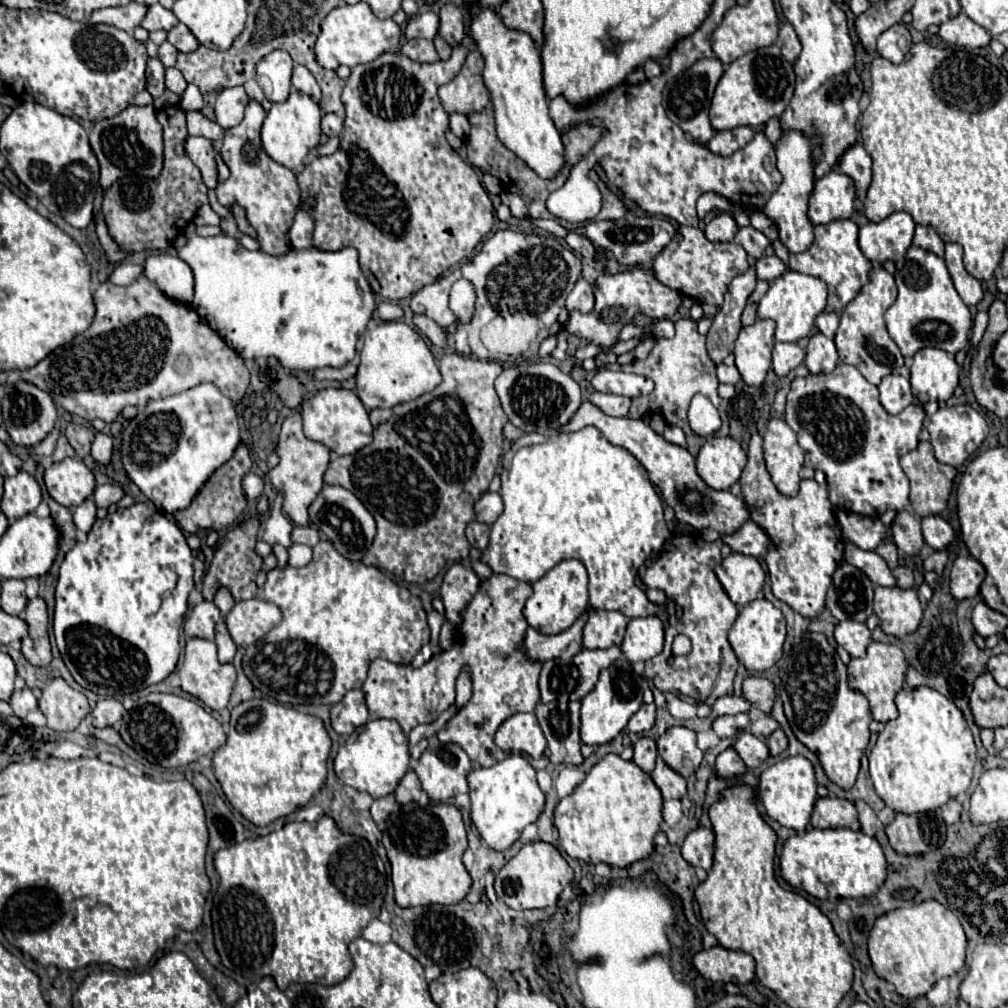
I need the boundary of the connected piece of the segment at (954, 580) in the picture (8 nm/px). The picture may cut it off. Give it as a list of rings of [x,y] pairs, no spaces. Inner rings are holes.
[[[957,558],[951,568],[951,594],[955,600],[973,598],[979,594],[979,586],[985,578],[985,568],[975,558]]]

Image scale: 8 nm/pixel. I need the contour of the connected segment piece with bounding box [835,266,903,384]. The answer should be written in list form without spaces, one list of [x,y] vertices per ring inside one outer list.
[[[873,268],[869,274],[869,284],[863,286],[863,290],[857,294],[855,300],[851,300],[839,320],[839,330],[835,334],[835,346],[839,352],[839,358],[845,364],[855,366],[871,384],[879,384],[887,374],[893,372],[893,368],[903,366],[903,354],[897,348],[897,344],[891,340],[885,328],[885,308],[897,300],[897,286],[893,276],[883,268]]]

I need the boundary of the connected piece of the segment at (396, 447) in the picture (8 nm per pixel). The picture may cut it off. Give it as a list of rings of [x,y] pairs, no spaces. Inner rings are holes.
[[[445,354],[439,360],[443,380],[433,392],[387,410],[371,410],[373,442],[353,456],[335,456],[331,460],[325,472],[325,484],[343,486],[353,492],[377,522],[377,536],[363,558],[365,564],[385,568],[407,582],[423,584],[433,580],[447,562],[459,562],[469,556],[471,546],[465,528],[475,520],[473,504],[487,492],[495,476],[503,446],[503,426],[509,422],[493,388],[501,370],[497,362]]]

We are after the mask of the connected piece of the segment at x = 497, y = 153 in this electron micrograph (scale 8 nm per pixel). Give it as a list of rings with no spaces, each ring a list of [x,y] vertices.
[[[487,104],[481,112],[471,112],[469,122],[471,122],[471,134],[465,142],[469,162],[473,166],[477,166],[481,172],[489,172],[489,174],[497,176],[505,190],[515,190],[513,193],[519,194],[527,202],[528,212],[533,218],[549,218],[549,210],[547,210],[545,202],[547,202],[549,194],[553,192],[553,180],[541,180],[523,160],[519,160],[511,150],[507,150],[499,142],[499,138],[495,134],[495,124],[493,124],[493,106]]]

